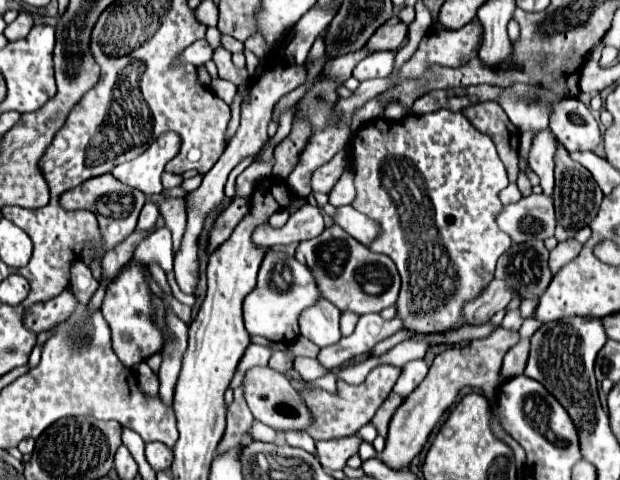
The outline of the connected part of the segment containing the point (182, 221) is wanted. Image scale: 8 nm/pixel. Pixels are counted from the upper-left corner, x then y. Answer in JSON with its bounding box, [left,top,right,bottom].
[151,194,187,254]

